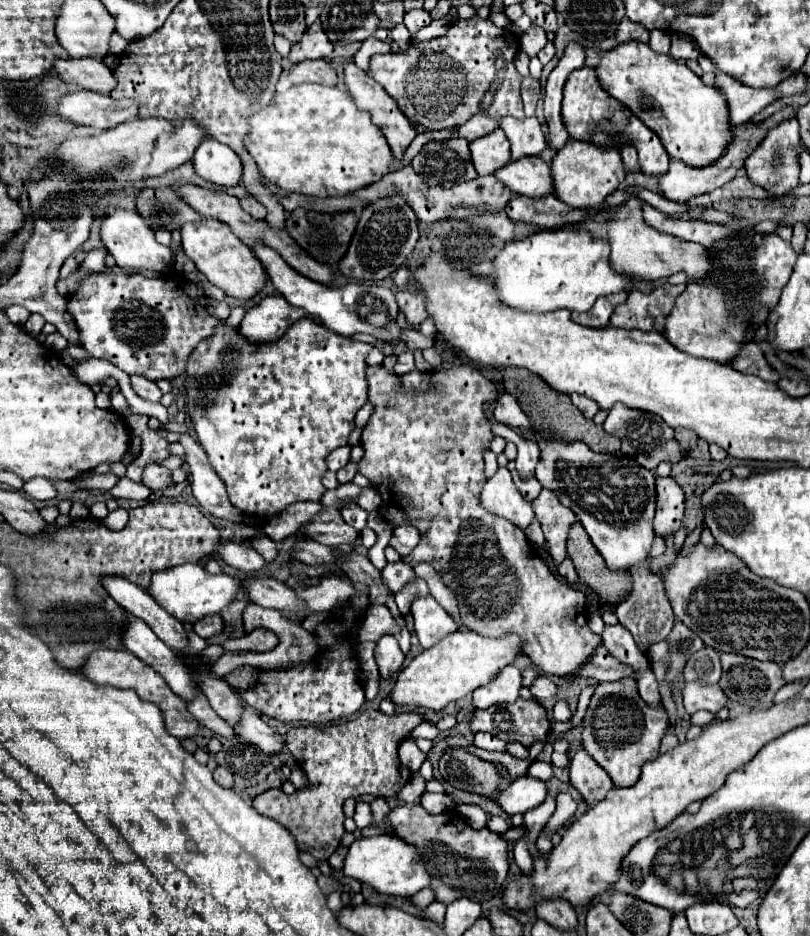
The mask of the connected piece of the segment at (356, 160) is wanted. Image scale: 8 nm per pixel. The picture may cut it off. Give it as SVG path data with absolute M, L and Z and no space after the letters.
M296 84L286 92L274 96L274 100L260 112L248 118L250 132L244 138L244 148L254 158L260 174L268 184L274 184L286 192L302 192L310 196L344 196L358 188L364 188L380 180L388 172L392 152L384 134L372 124L368 112L356 108L348 92L322 84Z

